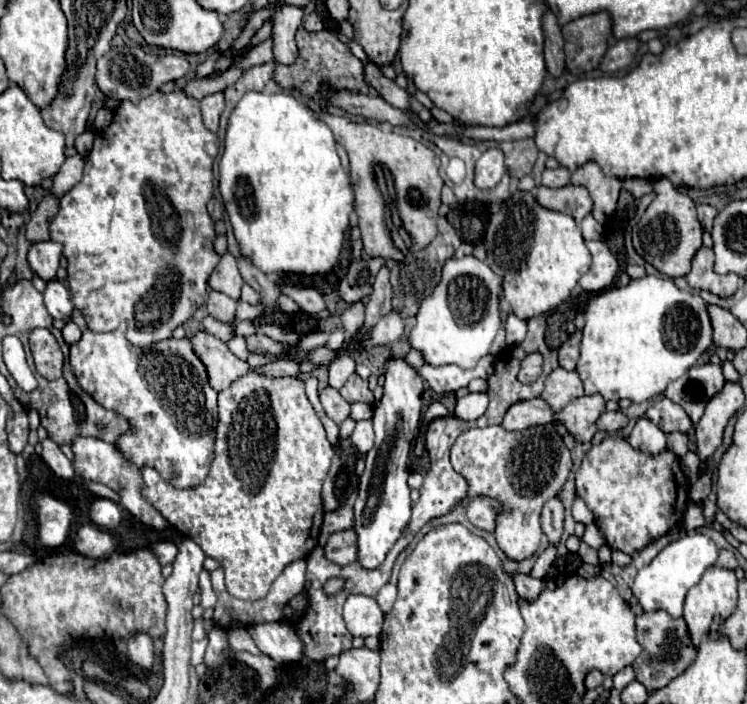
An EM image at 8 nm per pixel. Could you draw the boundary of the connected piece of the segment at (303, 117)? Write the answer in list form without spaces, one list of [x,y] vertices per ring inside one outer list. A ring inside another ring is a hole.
[[[250,91],[242,97],[242,101],[236,105],[236,109],[230,115],[228,121],[228,131],[226,131],[226,139],[224,139],[224,155],[220,159],[220,195],[224,199],[226,205],[226,213],[230,217],[236,241],[240,245],[240,253],[254,265],[258,267],[262,273],[272,275],[272,273],[296,273],[296,275],[326,275],[328,271],[334,269],[334,265],[338,263],[340,251],[342,251],[342,243],[344,243],[344,233],[348,229],[348,221],[350,221],[350,213],[354,211],[354,191],[348,179],[348,173],[344,171],[340,157],[336,153],[336,141],[332,131],[314,117],[314,113],[300,101],[296,99],[292,93],[256,93]]]

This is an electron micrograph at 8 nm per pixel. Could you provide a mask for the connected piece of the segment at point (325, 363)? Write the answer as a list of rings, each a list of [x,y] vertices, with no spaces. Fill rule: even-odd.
[[[326,345],[324,347],[316,347],[316,349],[312,349],[308,353],[308,361],[314,363],[316,367],[330,367],[332,361],[334,361],[334,357],[336,357],[336,351],[328,349]]]

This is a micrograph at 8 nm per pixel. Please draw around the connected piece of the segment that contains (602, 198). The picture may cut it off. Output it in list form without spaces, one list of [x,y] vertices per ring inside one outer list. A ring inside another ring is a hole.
[[[590,161],[588,165],[582,165],[572,173],[572,185],[582,185],[588,189],[594,201],[592,215],[598,223],[606,223],[612,217],[616,209],[618,193],[622,189],[622,181],[604,177],[602,169]]]

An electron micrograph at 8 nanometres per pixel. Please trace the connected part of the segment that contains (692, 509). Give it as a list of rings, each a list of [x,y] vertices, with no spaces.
[[[689,502],[686,509],[687,510],[683,517],[683,523],[687,531],[707,526],[716,529],[721,533],[724,532],[724,528],[717,521],[710,522],[705,518],[703,509],[697,503]]]

